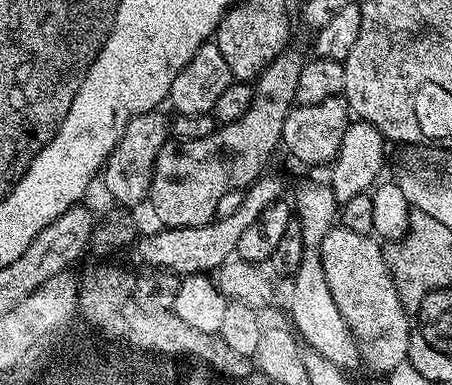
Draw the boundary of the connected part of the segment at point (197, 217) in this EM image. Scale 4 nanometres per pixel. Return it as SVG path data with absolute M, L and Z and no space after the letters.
M292 52L279 53L260 72L254 82L252 102L242 119L220 125L202 139L170 139L158 151L147 200L152 201L152 213L161 226L202 227L216 220L222 195L235 189L243 191L262 176L272 152L281 148L282 123L286 123L286 115L296 104L298 75L302 75L305 58Z

